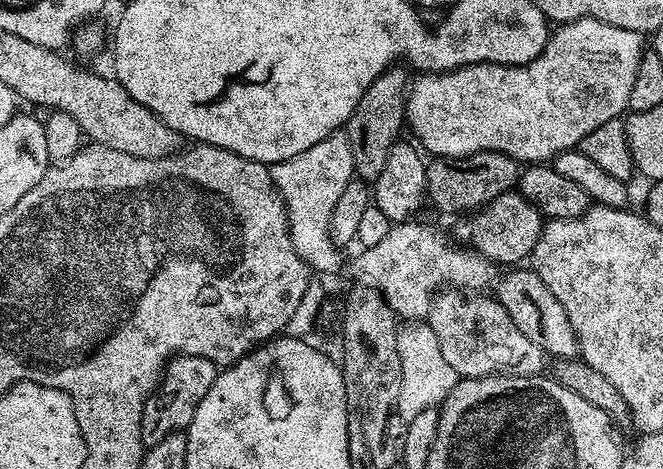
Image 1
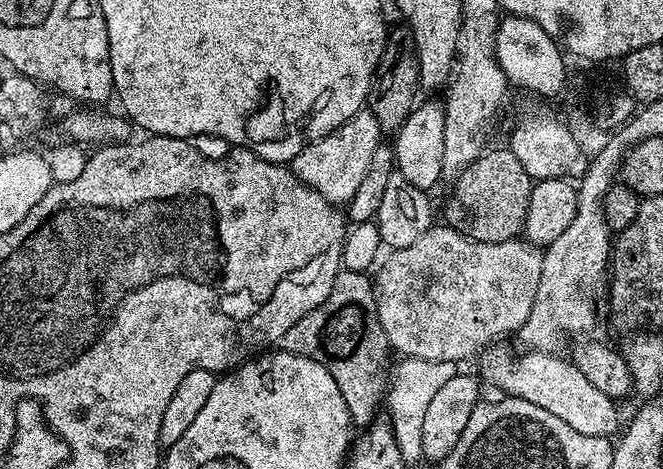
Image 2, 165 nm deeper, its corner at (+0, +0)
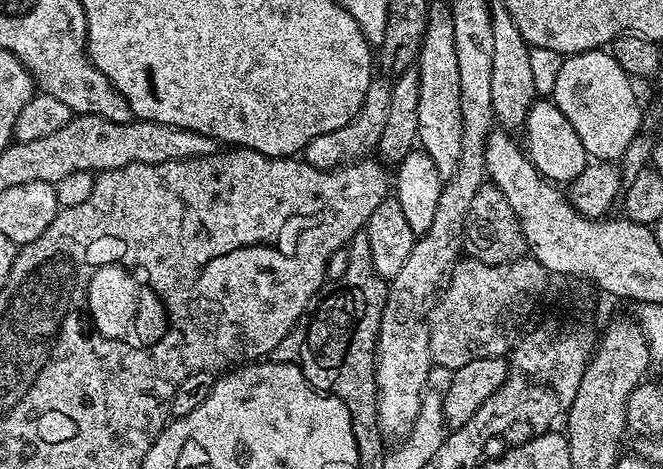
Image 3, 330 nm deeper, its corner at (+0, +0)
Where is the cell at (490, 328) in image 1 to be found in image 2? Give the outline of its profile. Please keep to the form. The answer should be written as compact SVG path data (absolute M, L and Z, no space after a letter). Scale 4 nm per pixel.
M495 343L480 352L480 372L478 376L485 385L493 384L497 393L504 396L517 396L526 402L534 402L534 406L542 406L542 410L550 410L550 414L558 414L562 422L574 426L580 434L591 436L615 437L621 431L620 412L617 401L611 400L598 386L590 386L586 374L578 370L578 366L571 359L559 360L559 355L551 352L525 351L525 356L515 360L503 343Z

